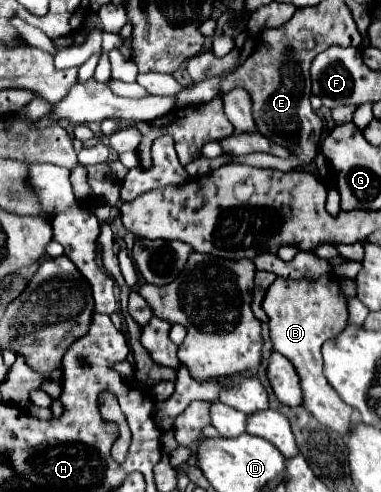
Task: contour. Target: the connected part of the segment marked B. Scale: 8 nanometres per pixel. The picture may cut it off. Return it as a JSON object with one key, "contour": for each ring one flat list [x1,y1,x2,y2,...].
{"contour":[[325,274,319,280,285,280,277,278,263,300,263,310,269,316,271,340,279,354,289,358,301,378,303,388,303,406,327,428,339,432,343,438,349,436,349,430,359,424,357,414,347,406,339,394,329,386,321,368,321,346,325,340,337,336,347,324,347,302,341,292,341,286,333,274]]}

